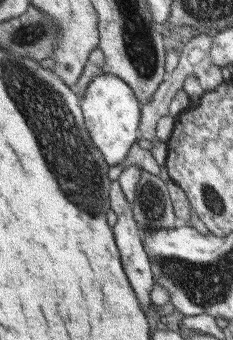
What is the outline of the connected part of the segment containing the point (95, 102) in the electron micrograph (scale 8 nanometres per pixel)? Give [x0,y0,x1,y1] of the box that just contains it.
[80,73,139,165]

